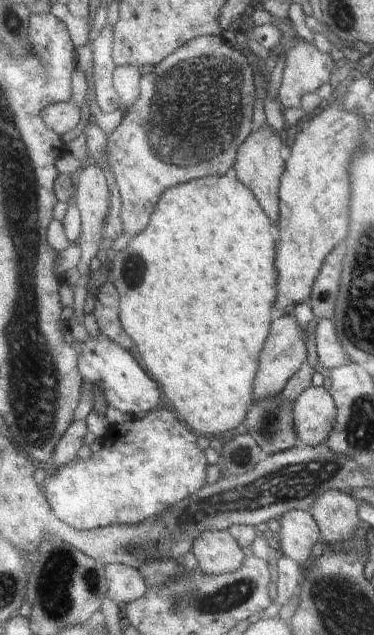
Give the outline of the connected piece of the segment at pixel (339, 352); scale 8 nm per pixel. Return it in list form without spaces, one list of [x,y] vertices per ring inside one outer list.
[[[334,319],[320,320],[315,329],[315,337],[319,361],[329,372],[352,362],[345,345],[339,339]]]

